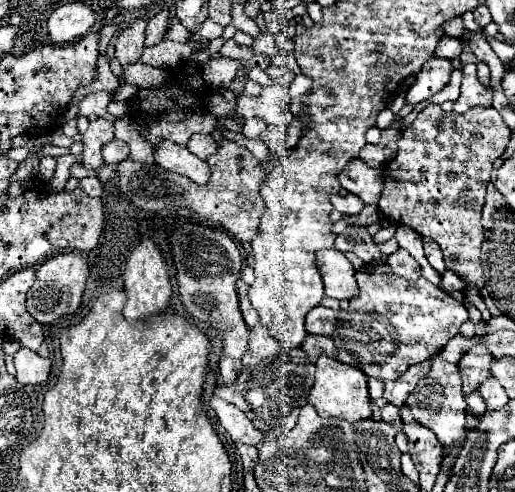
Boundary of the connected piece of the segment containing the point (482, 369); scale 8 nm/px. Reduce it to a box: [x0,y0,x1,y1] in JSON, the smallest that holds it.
[457,346,493,394]

